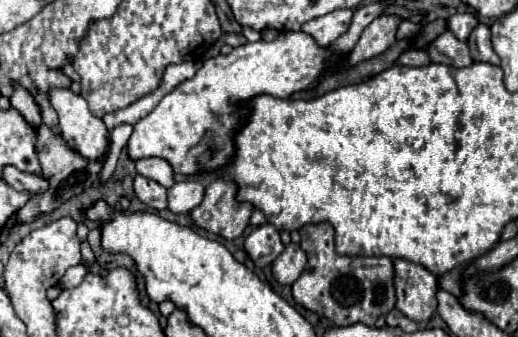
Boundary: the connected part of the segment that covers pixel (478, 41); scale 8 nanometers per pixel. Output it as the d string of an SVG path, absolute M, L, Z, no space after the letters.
M480 24L472 30L470 38L468 38L468 46L470 46L470 54L474 62L488 62L488 64L500 64L498 54L492 50L492 42L490 42L490 28Z

